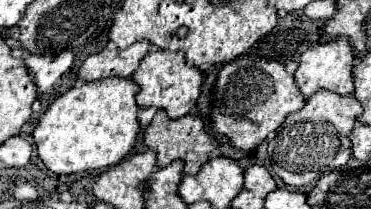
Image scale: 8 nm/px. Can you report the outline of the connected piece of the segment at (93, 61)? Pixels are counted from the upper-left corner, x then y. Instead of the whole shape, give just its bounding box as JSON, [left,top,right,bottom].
[79,41,151,81]

